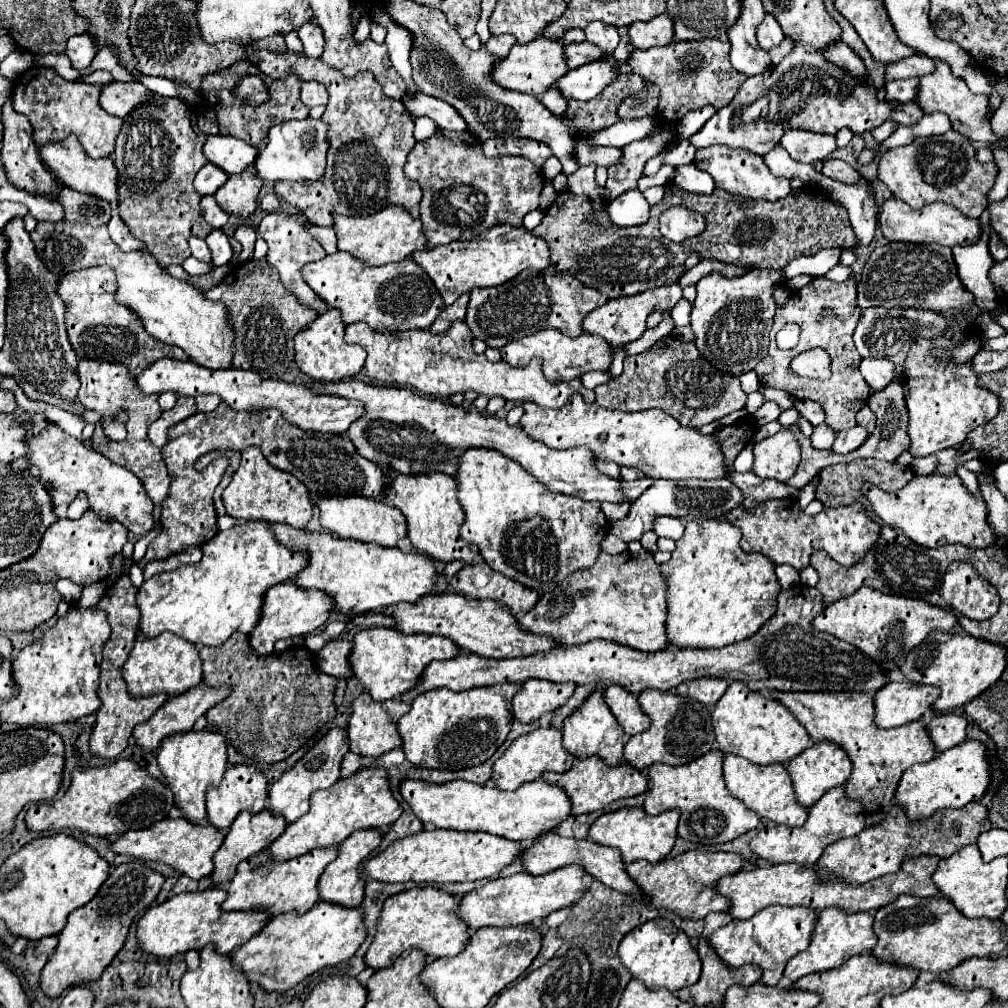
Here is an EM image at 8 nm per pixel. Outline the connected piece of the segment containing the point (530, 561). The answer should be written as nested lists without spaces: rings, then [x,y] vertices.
[[[469,449],[459,461],[457,473],[459,503],[465,511],[461,537],[475,543],[489,567],[497,573],[519,581],[521,585],[537,591],[539,595],[553,591],[573,571],[591,569],[601,553],[601,541],[607,535],[609,521],[605,519],[599,503],[587,503],[579,497],[553,493],[537,483],[519,463],[503,457],[493,449]]]

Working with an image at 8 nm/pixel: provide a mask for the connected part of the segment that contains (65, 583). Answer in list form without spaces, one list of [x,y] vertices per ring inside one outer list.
[[[59,579],[59,581],[57,581],[57,591],[65,597],[67,603],[75,603],[75,601],[81,599],[81,591],[83,591],[83,589],[81,589],[79,585],[71,583],[69,579]]]

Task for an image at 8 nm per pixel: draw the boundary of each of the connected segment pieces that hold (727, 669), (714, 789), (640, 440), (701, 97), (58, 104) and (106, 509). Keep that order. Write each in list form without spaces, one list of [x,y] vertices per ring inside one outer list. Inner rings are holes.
[[[795,585],[781,591],[777,597],[775,615],[749,639],[721,649],[663,649],[645,653],[627,649],[613,641],[591,641],[575,647],[555,647],[549,653],[521,655],[513,659],[487,659],[475,653],[461,651],[447,661],[433,661],[425,667],[415,693],[447,687],[451,691],[467,691],[483,685],[517,683],[525,679],[547,679],[553,683],[571,681],[575,685],[587,683],[615,683],[629,693],[645,689],[671,691],[683,681],[697,677],[725,677],[727,681],[741,681],[751,691],[877,691],[885,683],[883,671],[853,645],[835,639],[833,635],[811,629],[811,621],[823,611],[821,593],[815,587]]]
[[[721,751],[705,753],[705,757],[681,767],[671,767],[671,765],[661,765],[661,763],[651,765],[647,769],[649,789],[645,793],[645,805],[643,805],[645,813],[659,815],[671,809],[679,809],[681,811],[679,829],[677,829],[679,837],[701,847],[727,843],[755,829],[759,825],[759,815],[729,795],[723,781],[721,765],[723,765]]]
[[[573,395],[561,409],[545,409],[535,403],[523,403],[523,429],[529,437],[543,441],[553,449],[589,447],[595,461],[613,461],[619,467],[643,471],[649,479],[717,479],[725,477],[723,453],[713,435],[701,435],[697,429],[679,425],[661,409],[637,413],[605,411],[595,403],[585,403],[581,395]]]
[[[699,39],[699,41],[679,41],[665,47],[653,47],[647,51],[635,49],[629,57],[629,67],[639,73],[645,81],[659,87],[659,113],[665,121],[679,121],[685,113],[711,105],[721,109],[733,101],[737,89],[745,83],[745,75],[737,73],[729,63],[729,41],[721,39]]]
[[[33,67],[21,73],[21,79],[17,77],[13,81],[13,109],[29,117],[33,127],[33,141],[37,145],[59,141],[67,137],[69,133],[75,133],[85,153],[93,159],[99,159],[113,153],[115,137],[123,125],[123,119],[117,119],[101,109],[99,91],[101,91],[99,85],[73,83],[59,77],[55,69]],[[21,87],[23,87],[23,93],[21,93]]]
[[[47,423],[47,429],[41,429],[41,433],[33,435],[33,437],[25,437],[25,445],[29,449],[27,461],[31,465],[39,467],[39,471],[41,471],[39,481],[47,489],[53,505],[63,505],[63,503],[69,505],[79,491],[85,491],[87,497],[89,497],[91,511],[95,511],[103,519],[109,517],[109,519],[121,521],[133,535],[147,535],[151,531],[151,527],[153,527],[153,501],[147,497],[141,481],[131,471],[127,471],[121,465],[115,465],[105,455],[89,449],[83,441],[79,441],[79,439],[71,437],[69,433],[65,433],[57,423]]]

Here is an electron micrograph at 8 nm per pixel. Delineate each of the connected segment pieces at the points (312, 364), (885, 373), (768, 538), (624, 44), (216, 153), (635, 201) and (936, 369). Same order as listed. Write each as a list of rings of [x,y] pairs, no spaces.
[[[327,309],[319,315],[307,329],[299,331],[295,337],[295,363],[313,381],[343,381],[355,377],[365,363],[365,349],[361,345],[349,345],[343,341],[345,323],[337,309]]]
[[[863,359],[861,365],[861,375],[865,377],[867,385],[871,387],[871,391],[879,391],[883,387],[887,387],[893,381],[893,371],[895,371],[895,363],[891,359]]]
[[[771,499],[761,503],[751,513],[747,513],[743,507],[737,507],[733,513],[727,513],[725,519],[743,531],[741,549],[745,553],[763,553],[773,563],[787,563],[795,569],[809,565],[813,549],[825,549],[837,563],[851,567],[875,545],[881,529],[869,519],[861,503],[823,509],[819,515],[809,517],[797,507],[795,499]]]
[[[627,33],[621,35],[621,41],[619,41],[619,45],[617,45],[613,57],[617,59],[619,65],[623,65],[623,63],[627,61],[627,57],[629,57],[629,37],[627,37]]]
[[[217,133],[207,137],[203,153],[209,163],[225,169],[225,173],[241,173],[247,165],[255,161],[257,147],[247,145],[241,139]]]
[[[639,189],[625,191],[617,199],[613,199],[607,211],[613,225],[619,225],[619,227],[633,227],[649,221],[649,203]]]
[[[947,311],[947,335],[937,341],[915,341],[905,357],[905,403],[909,411],[909,439],[911,439],[911,455],[925,457],[933,455],[947,447],[959,447],[967,433],[979,425],[991,421],[999,411],[999,399],[995,393],[989,393],[983,387],[977,387],[977,373],[971,369],[971,361],[967,365],[943,363],[931,355],[933,347],[947,347],[959,345],[965,341],[967,333],[971,331],[969,319],[961,311]]]

